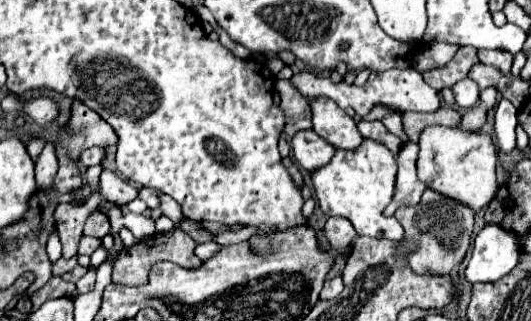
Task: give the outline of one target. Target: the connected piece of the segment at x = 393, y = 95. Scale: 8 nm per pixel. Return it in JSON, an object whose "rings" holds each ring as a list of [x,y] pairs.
{"rings":[[[407,68],[407,70],[385,70],[383,74],[373,72],[369,76],[369,80],[363,86],[355,86],[355,84],[333,84],[331,78],[327,74],[317,74],[317,72],[309,72],[303,70],[299,74],[295,74],[291,78],[291,82],[301,90],[301,94],[305,94],[309,100],[315,100],[317,96],[325,96],[331,98],[339,108],[353,108],[357,110],[359,116],[365,116],[371,112],[373,106],[383,104],[389,110],[397,110],[397,112],[407,112],[407,110],[415,110],[415,112],[435,112],[441,106],[441,98],[439,92],[429,88],[427,82],[421,78],[421,74],[415,68]]]}

